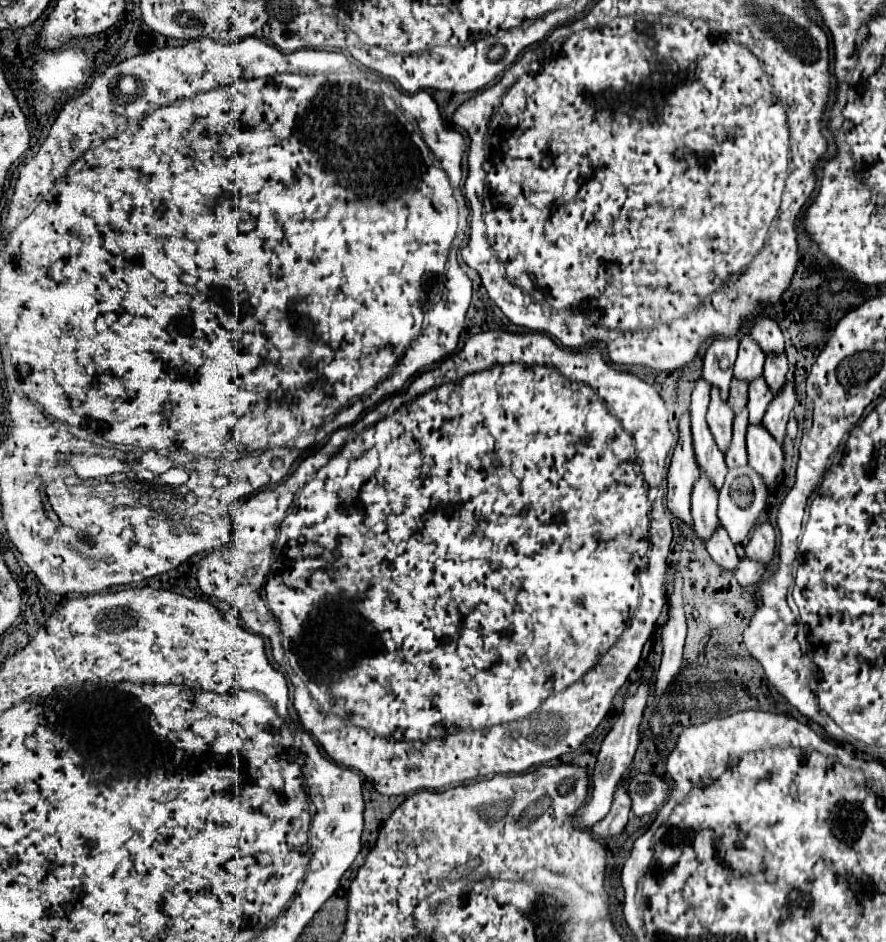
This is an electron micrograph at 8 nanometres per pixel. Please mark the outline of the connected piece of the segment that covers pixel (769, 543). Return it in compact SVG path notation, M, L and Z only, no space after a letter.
M768 521L756 523L756 527L752 529L752 537L744 547L744 557L768 567L774 559L774 549L776 549L776 535L772 525Z

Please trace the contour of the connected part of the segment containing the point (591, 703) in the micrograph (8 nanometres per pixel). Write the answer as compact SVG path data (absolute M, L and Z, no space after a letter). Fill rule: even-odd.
M486 331L472 335L458 353L448 355L440 365L416 375L404 391L388 397L372 409L372 415L372 419L378 421L372 423L368 413L362 421L338 429L330 441L320 451L306 457L284 483L252 495L232 513L234 529L244 529L244 533L260 537L260 565L250 565L250 559L236 557L230 547L216 549L198 563L200 591L208 597L234 605L252 633L270 639L274 661L284 667L286 673L290 671L300 677L300 681L294 683L294 707L304 729L318 739L334 763L364 773L382 795L412 795L420 789L442 791L480 777L524 773L532 765L548 763L550 759L578 749L610 713L614 695L626 683L630 671L636 669L642 647L650 639L656 619L664 607L662 585L673 540L671 519L666 515L664 479L666 457L674 445L674 433L670 431L668 411L662 397L640 377L610 367L598 345L592 345L592 349L586 349L584 353L572 353L560 349L542 333L518 335ZM270 611L276 621L270 621ZM304 683L312 689L314 697L322 695L322 705L328 713L324 713L318 701L310 697ZM370 731L380 733L382 737Z

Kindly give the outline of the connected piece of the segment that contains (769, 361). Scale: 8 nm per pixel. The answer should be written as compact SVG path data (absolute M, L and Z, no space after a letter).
M770 355L770 357L766 357L764 381L766 381L768 389L770 389L774 395L786 385L786 373L788 373L786 355Z

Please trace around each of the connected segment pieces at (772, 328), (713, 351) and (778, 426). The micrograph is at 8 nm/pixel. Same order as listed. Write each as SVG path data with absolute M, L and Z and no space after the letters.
M762 317L754 323L754 327L750 329L750 337L760 345L764 355L784 353L784 335L782 335L780 327L776 325L776 321L772 321L768 317Z
M716 337L716 339L712 339L712 343L704 355L702 377L710 385L716 385L716 389L720 389L720 397L724 397L724 399L728 397L728 389L730 389L736 351L738 351L738 337L728 337L728 339Z
M788 383L770 403L762 425L768 429L768 433L782 445L784 437L786 437L786 423L788 423L788 415L792 411L796 403L796 389L792 383Z

